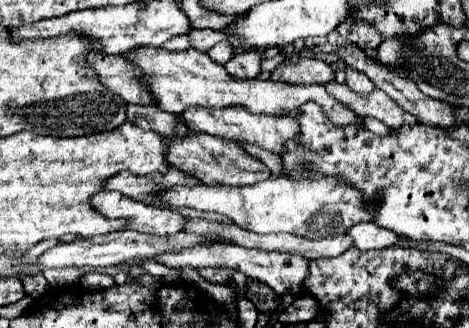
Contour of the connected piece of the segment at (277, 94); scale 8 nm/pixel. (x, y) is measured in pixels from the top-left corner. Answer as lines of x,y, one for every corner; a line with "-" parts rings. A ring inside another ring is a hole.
140,48
136,52
128,52
128,58
134,60
146,72
146,84
150,84
150,92
158,98
158,108
180,114
190,106
206,106
206,108
226,108
226,106
242,106
252,114
272,114
282,116
300,108
306,102
316,102
322,112
326,114
328,122
334,126
364,126
362,116
354,114
342,102
338,102
332,94
326,92
322,84
286,84
286,82
272,82
272,80
236,80
232,78
222,64
210,60
206,52
200,50
186,50
186,52
166,52
160,48

